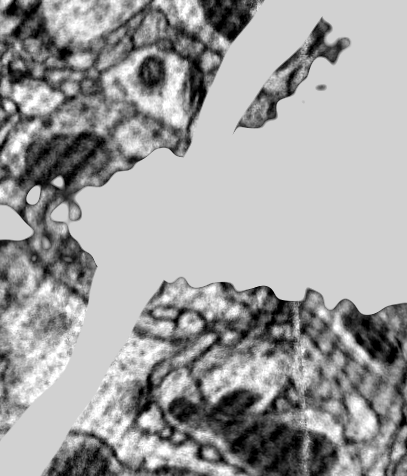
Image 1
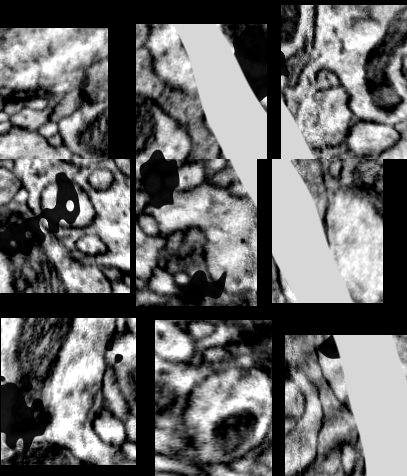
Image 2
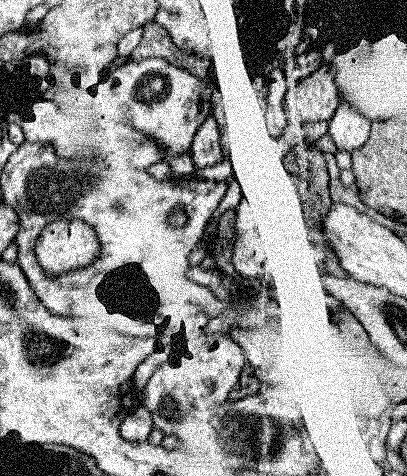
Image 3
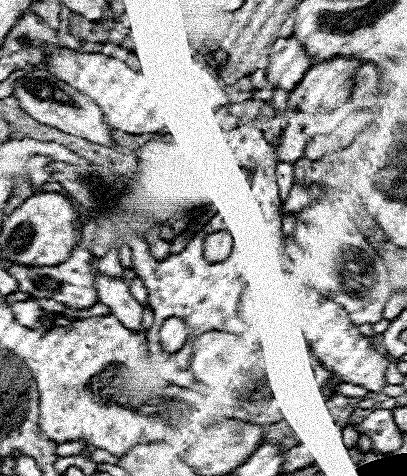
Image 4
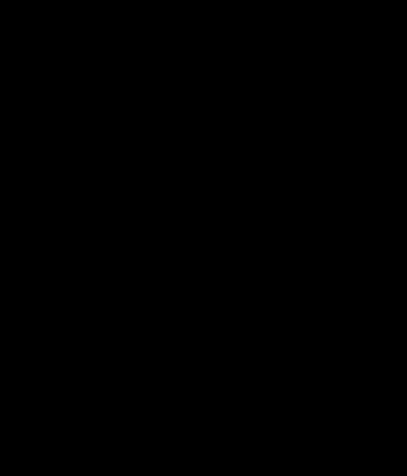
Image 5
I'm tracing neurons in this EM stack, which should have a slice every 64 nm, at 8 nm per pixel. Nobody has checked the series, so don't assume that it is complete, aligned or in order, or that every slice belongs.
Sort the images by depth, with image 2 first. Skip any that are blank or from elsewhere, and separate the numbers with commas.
2, 4, 3, 1

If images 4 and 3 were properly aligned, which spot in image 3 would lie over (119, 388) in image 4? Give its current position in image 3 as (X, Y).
(36, 352)

